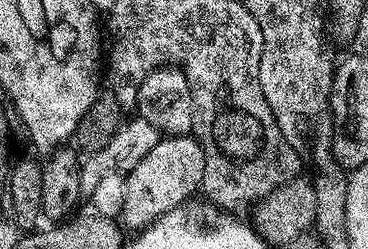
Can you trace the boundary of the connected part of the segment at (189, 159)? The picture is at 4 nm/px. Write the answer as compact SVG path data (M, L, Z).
M193 134L166 135L152 146L140 163L125 172L124 209L120 216L123 228L141 229L170 211L179 210L195 190L201 188L204 177L204 149Z

